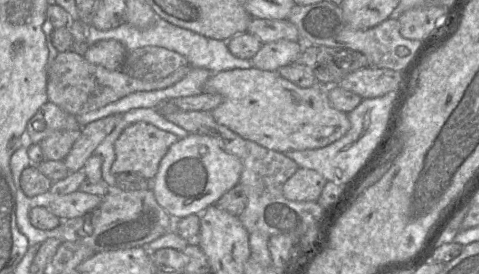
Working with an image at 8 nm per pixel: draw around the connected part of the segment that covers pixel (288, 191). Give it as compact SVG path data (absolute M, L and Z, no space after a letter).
M299 167L283 186L283 195L291 201L317 201L327 180L317 171Z

